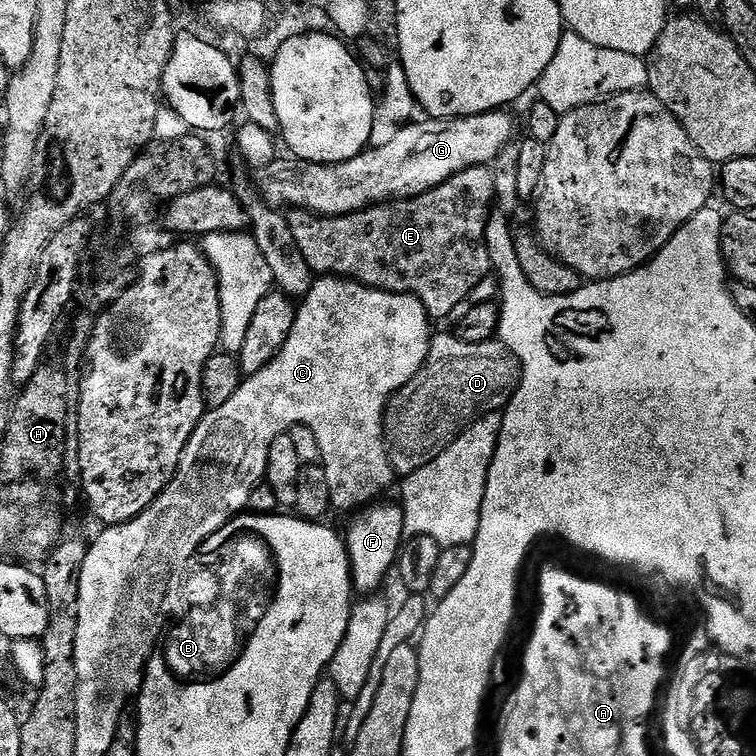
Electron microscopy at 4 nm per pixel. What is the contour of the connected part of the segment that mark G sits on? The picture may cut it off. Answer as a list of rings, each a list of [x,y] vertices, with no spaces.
[[[497,110],[481,116],[463,116],[457,120],[433,120],[423,118],[417,124],[408,124],[400,128],[385,144],[369,147],[354,158],[337,164],[315,164],[309,160],[278,158],[270,166],[255,169],[259,195],[273,206],[285,206],[289,209],[305,208],[315,216],[345,216],[351,212],[361,212],[373,204],[386,204],[393,200],[409,200],[412,196],[426,194],[426,190],[438,187],[467,168],[479,168],[491,165],[507,144],[513,143],[516,124],[512,121],[511,111]]]

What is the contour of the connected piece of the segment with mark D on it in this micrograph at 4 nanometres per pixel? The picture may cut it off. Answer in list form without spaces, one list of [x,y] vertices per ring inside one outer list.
[[[435,333],[423,368],[406,382],[406,386],[402,386],[402,390],[392,395],[392,401],[384,411],[384,445],[388,447],[393,473],[403,478],[426,466],[426,462],[434,462],[434,458],[449,448],[475,420],[481,420],[491,412],[503,413],[519,384],[520,362],[499,339],[471,344],[462,342],[455,334]]]

